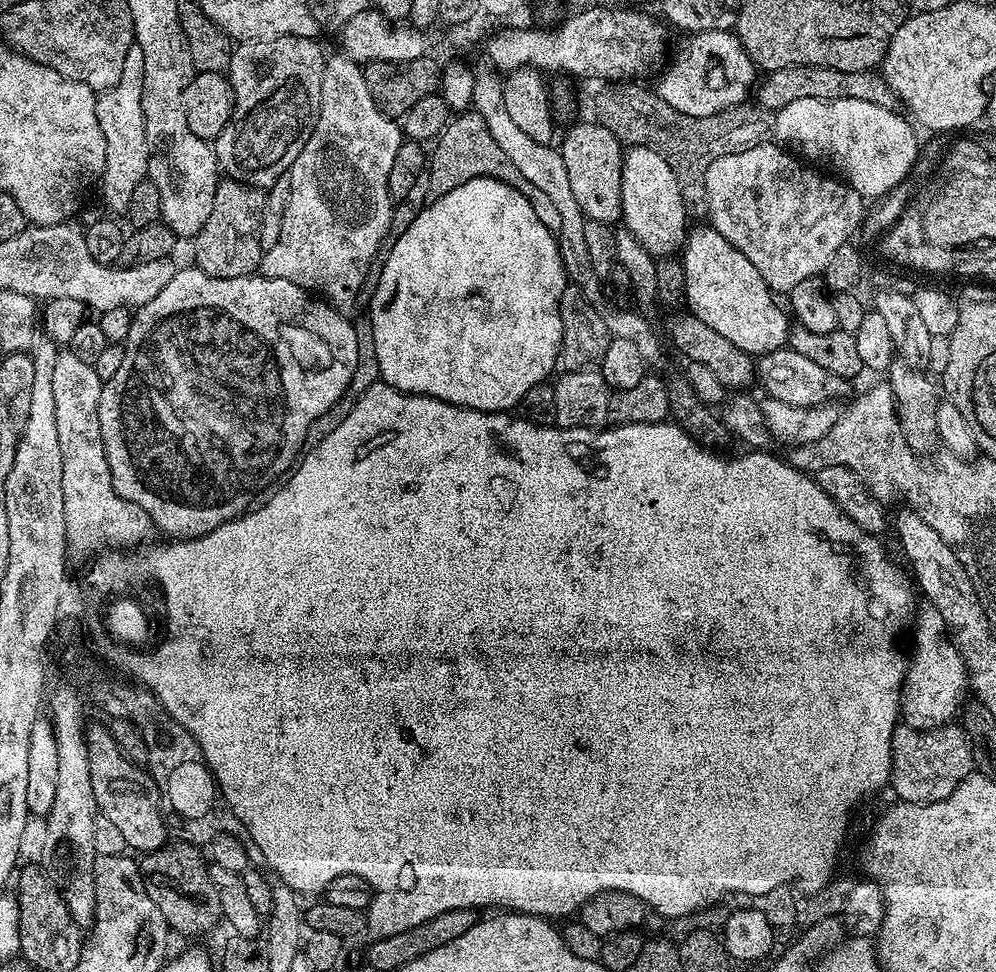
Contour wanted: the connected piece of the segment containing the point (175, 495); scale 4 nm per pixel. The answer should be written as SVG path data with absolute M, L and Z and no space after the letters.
M195 266L181 267L174 278L166 282L158 298L150 298L150 302L135 309L130 334L123 343L125 357L122 366L115 371L114 378L102 384L100 390L100 442L106 463L110 466L114 490L118 490L122 499L142 506L142 510L150 513L153 521L159 527L161 524L172 538L201 536L222 526L227 520L237 519L267 484L275 485L293 467L298 453L305 447L304 439L312 423L323 418L330 406L334 406L334 402L338 402L347 390L354 366L358 366L358 338L355 323L344 316L347 315L341 309L332 307L327 300L317 298L300 285L282 278L266 278L259 274L242 278L214 278Z

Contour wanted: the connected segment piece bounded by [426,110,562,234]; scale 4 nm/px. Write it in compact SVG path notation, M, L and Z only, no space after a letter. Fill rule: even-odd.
M474 110L461 111L449 119L443 132L431 145L426 171L430 174L428 194L432 198L450 194L450 190L454 190L454 186L462 186L462 182L470 182L470 178L489 176L495 180L506 182L518 189L531 202L534 206L534 214L538 214L538 222L542 222L542 226L549 228L553 234L560 231L562 222L557 208L550 202L550 197L542 190L538 190L538 186L534 186L532 183L526 182L526 178L522 178L522 173L515 168L514 162L510 162L510 158L506 158L506 154L502 154L498 142L494 142L490 129L486 127L486 118L482 118L482 114L478 114Z

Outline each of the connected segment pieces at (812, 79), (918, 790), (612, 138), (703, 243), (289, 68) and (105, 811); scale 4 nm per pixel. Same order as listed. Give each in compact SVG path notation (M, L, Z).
M795 64L777 72L769 72L759 81L754 92L754 100L761 109L779 110L798 102L798 98L818 98L819 100L837 100L838 98L859 98L862 102L874 102L883 108L895 109L898 101L890 86L879 71L847 72L822 66L802 66Z
M898 724L891 738L891 778L890 788L893 788L895 796L899 801L907 804L929 804L934 801L942 801L957 789L965 778L973 773L972 745L971 741L961 739L960 752L957 752L957 742L950 736L944 734L929 734L914 730Z
M576 124L565 134L564 141L558 144L558 151L562 162L566 162L570 190L585 217L615 225L622 217L622 166L625 149L621 140L601 124Z
M711 226L693 227L682 245L682 263L687 311L706 322L710 330L718 330L722 338L734 342L734 346L752 353L756 358L789 343L789 313L785 309L784 313L776 305L777 297L762 274L754 270L750 258L734 250L734 246L730 246L730 242L726 242L718 230Z
M280 36L277 40L240 42L233 47L232 61L226 75L232 84L236 105L230 122L226 122L222 134L214 142L216 163L227 179L267 190L278 177L287 173L294 158L302 154L302 146L306 146L316 125L316 116L320 113L326 52L316 44L319 43L310 36Z
M96 724L92 728L91 725L84 733L84 741L88 747L87 787L94 794L97 813L114 822L125 845L129 849L132 847L133 853L147 854L163 848L169 843L170 831L161 812L162 790L154 778L141 765L124 756L108 726Z

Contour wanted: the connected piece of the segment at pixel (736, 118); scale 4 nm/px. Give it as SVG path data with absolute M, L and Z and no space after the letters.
M660 102L663 103L668 112L644 112L644 116L640 116L640 140L633 140L630 146L646 145L666 158L667 165L681 182L685 201L690 204L699 199L701 201L705 197L702 183L705 172L713 160L727 152L728 145L725 142L748 144L753 141L752 136L758 132L759 107L746 102L718 115L693 118L675 110L668 102Z

